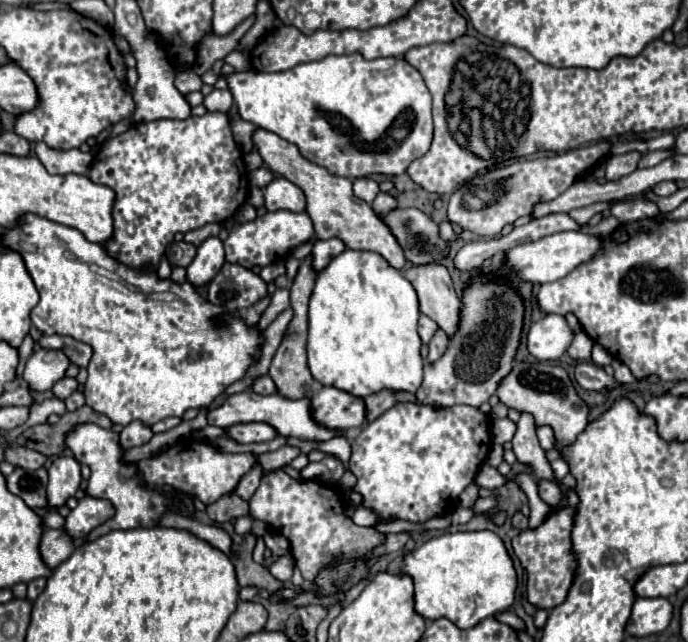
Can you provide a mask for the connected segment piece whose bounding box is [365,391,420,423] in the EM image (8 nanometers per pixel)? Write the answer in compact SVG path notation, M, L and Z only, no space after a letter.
M381 391L381 395L369 395L365 397L365 423L375 421L377 417L381 417L387 409L391 409L395 403L413 402L420 404L415 395L405 391Z

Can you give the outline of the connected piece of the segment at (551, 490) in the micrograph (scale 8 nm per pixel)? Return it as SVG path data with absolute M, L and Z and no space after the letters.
M539 481L539 495L551 507L557 507L561 503L561 489L551 481Z

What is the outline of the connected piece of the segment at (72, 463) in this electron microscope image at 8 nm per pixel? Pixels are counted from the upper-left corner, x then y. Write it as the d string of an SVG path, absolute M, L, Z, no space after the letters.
M57 457L49 465L47 485L47 507L59 509L69 497L75 495L81 483L79 463L73 457Z

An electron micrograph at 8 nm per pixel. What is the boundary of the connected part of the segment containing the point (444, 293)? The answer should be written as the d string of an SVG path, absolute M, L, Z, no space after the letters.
M431 263L425 267L409 267L403 277L417 291L419 311L431 317L447 337L453 337L459 329L463 305L453 291L449 271L439 263Z

